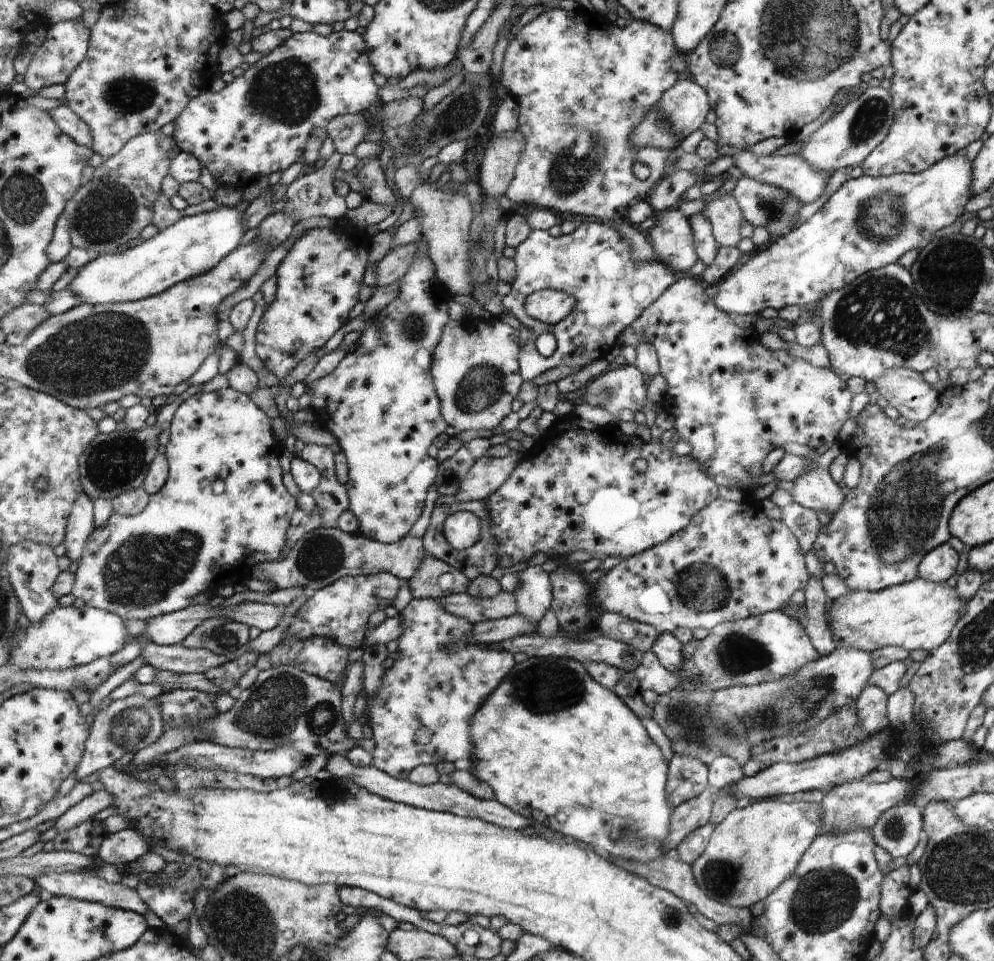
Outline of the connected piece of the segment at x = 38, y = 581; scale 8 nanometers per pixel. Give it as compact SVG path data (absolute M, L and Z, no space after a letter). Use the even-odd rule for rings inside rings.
M20 542L18 546L12 546L8 550L8 575L21 600L23 612L27 618L36 624L44 622L50 612L54 612L60 604L54 586L58 577L62 574L60 570L60 558L52 546L44 546L38 542Z

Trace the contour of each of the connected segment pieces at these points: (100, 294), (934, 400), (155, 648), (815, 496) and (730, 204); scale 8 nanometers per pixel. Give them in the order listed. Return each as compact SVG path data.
M236 206L185 216L158 236L118 253L102 253L80 269L69 287L90 304L116 304L155 297L191 278L212 272L240 248L246 236L247 214Z
M908 368L890 369L879 381L872 381L880 396L912 422L926 421L939 408L938 392Z
M149 642L142 645L141 655L156 669L180 674L207 674L210 670L229 663L226 655L212 652L210 648L188 648L184 643L170 646Z
M836 444L824 454L812 453L809 456L811 469L794 480L794 486L790 490L790 496L795 503L816 512L829 512L830 515L840 510L846 498L842 487L832 480L828 465L834 462L843 447Z
M716 189L705 205L706 208L701 214L710 221L715 241L719 246L738 246L738 242L742 240L740 226L744 222L738 202L732 198L732 195L724 196L719 189Z

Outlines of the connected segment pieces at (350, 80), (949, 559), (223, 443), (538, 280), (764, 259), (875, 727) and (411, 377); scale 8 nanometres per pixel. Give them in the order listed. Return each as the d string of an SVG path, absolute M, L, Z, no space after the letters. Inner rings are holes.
M342 29L338 32L333 31L332 34L327 37L314 33L313 31L292 33L292 36L290 36L284 44L274 48L272 52L265 54L260 60L251 64L242 76L235 78L235 80L224 89L217 93L206 89L199 97L196 97L195 100L188 105L188 108L184 110L183 116L175 122L174 137L177 146L181 151L188 151L190 154L195 154L217 179L217 182L222 185L240 184L242 180L250 180L250 178L256 176L256 174L269 176L276 172L282 173L286 168L289 168L301 159L300 156L302 156L302 152L304 152L304 144L306 144L306 140L310 138L310 134L312 134L314 128L324 128L328 122L340 115L367 112L371 106L374 106L376 102L380 101L378 96L379 86L374 82L374 69L375 66L372 66L370 53L367 50L367 42L364 42L364 38L362 38L358 32L347 32L345 29Z
M941 544L924 556L919 564L919 577L936 584L946 583L956 572L958 560L958 552L950 544Z
M232 387L220 392L200 391L192 395L180 406L173 420L171 440L167 445L166 453L171 464L171 475L166 486L164 486L161 493L151 495L150 506L142 514L138 514L138 516L124 516L124 514L114 513L114 516L102 528L96 529L76 572L77 578L73 592L76 597L82 598L88 606L100 608L100 610L109 610L114 614L119 614L126 620L150 621L152 618L186 610L194 604L194 598L200 592L212 592L214 584L219 586L223 583L235 583L239 586L244 580L244 570L250 570L255 564L276 562L285 557L287 550L284 550L284 534L287 534L287 530L291 526L292 514L296 512L296 500L286 492L286 488L282 484L282 470L280 470L280 464L278 464L278 457L283 444L274 436L270 418L256 406L248 395ZM220 478L225 479L226 484L226 492L222 496L218 496L214 492L214 482L218 482Z
M586 222L577 226L567 235L552 237L548 231L531 230L528 238L515 248L514 264L516 276L510 282L509 294L503 295L506 312L520 319L520 324L531 329L531 335L525 341L519 354L519 371L525 381L531 381L544 372L566 365L573 369L584 368L600 358L606 358L618 340L618 334L634 324L648 306L654 304L664 292L671 288L677 281L676 273L665 263L657 259L652 262L636 261L632 255L631 243L628 238L623 238L618 230L610 223ZM552 289L566 292L574 296L576 306L574 310L556 324L546 324L542 321L532 320L524 310L524 300L534 291ZM540 334L552 334L556 338L557 348L549 357L543 357L536 349L536 338Z
M963 151L943 158L918 174L894 173L878 178L862 175L849 179L806 222L779 236L775 242L770 242L766 250L756 251L749 262L722 279L714 296L716 306L728 314L755 315L768 307L780 310L786 305L802 307L804 304L820 302L858 276L897 263L902 254L926 246L933 239L934 232L942 228L950 229L950 224L954 224L956 218L965 212L964 206L970 200L972 188L972 164Z
M878 686L864 687L864 690L862 690L856 701L858 718L860 718L860 722L862 722L862 735L860 736L860 739L865 736L872 736L872 734L884 730L884 726L886 726L886 706L888 697L889 696L886 696L884 690L878 688Z
M420 254L416 264L400 278L400 292L396 300L377 312L370 326L361 332L356 350L347 353L342 362L326 376L306 385L312 398L309 406L313 413L326 410L326 430L338 440L347 458L349 481L345 487L349 496L349 509L358 519L358 530L364 538L384 544L400 542L423 514L430 488L435 484L439 463L428 456L434 438L446 430L440 401L432 382L432 352L440 342L448 317L448 302L453 295L439 281L435 263L428 254Z

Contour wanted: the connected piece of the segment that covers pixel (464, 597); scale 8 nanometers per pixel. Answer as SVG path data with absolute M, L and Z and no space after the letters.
M502 589L492 598L474 598L466 592L448 594L437 600L446 612L468 620L472 625L477 622L510 617L518 612L514 594Z

